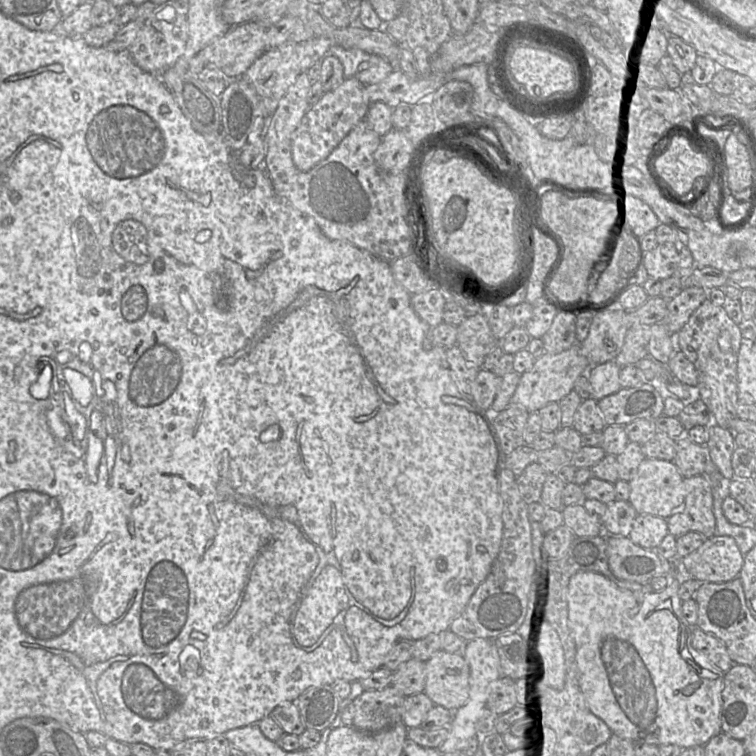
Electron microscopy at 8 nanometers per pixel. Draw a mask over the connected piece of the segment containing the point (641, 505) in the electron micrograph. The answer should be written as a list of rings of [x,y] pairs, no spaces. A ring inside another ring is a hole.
[[[646,458],[639,466],[634,477],[628,482],[630,497],[628,502],[638,514],[653,515],[668,519],[680,510],[687,496],[686,477],[673,461]]]

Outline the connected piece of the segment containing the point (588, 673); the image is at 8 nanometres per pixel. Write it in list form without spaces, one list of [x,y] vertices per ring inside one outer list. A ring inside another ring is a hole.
[[[579,572],[570,578],[566,588],[566,623],[575,643],[575,661],[578,670],[579,687],[586,704],[594,715],[608,725],[613,734],[628,739],[634,744],[649,743],[657,746],[673,744],[685,749],[694,746],[705,746],[713,736],[722,733],[720,712],[725,672],[713,666],[706,660],[706,657],[703,657],[699,651],[692,647],[690,632],[693,628],[690,628],[684,619],[682,612],[683,600],[678,593],[679,586],[684,580],[685,577],[680,582],[678,579],[669,579],[666,589],[656,592],[651,591],[649,584],[638,584],[642,589],[633,590],[624,588],[601,574]]]

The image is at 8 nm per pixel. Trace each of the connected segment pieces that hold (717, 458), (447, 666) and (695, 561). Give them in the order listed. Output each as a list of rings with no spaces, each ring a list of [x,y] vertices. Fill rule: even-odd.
[[[715,423],[709,427],[709,439],[705,445],[709,459],[715,464],[721,475],[733,480],[732,455],[736,449],[735,433],[728,427]]]
[[[440,650],[425,662],[423,692],[434,705],[454,712],[469,697],[469,679],[470,669],[462,653]]]
[[[730,536],[707,538],[694,552],[681,559],[684,576],[702,583],[724,583],[739,577],[744,555]]]

